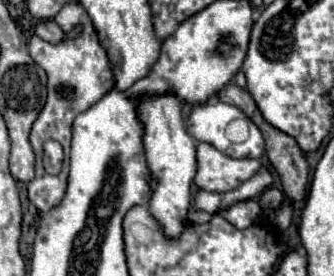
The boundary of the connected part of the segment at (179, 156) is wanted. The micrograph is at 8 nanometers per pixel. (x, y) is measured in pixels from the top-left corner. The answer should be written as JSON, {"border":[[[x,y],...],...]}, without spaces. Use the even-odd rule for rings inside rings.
{"border":[[[173,95],[151,97],[139,105],[139,119],[145,123],[145,157],[151,175],[157,179],[157,187],[149,201],[151,215],[161,223],[165,235],[177,237],[187,223],[187,209],[191,201],[191,183],[195,177],[195,141],[185,131],[181,119],[181,101]]]}

